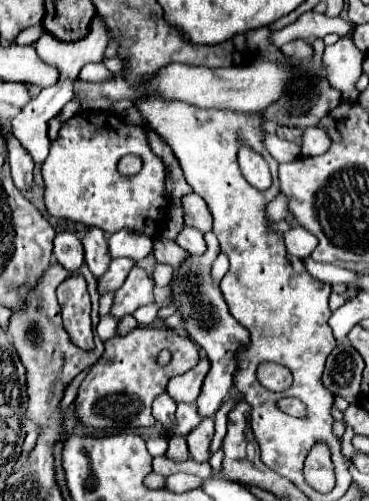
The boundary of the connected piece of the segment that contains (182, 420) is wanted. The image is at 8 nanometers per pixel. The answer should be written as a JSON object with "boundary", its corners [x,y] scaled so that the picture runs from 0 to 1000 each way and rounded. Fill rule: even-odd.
{"boundary":[[[485,804],[474,832],[480,832],[480,852],[469,856],[474,868],[507,868],[507,864],[523,860],[523,856],[539,848],[539,840],[545,840],[545,832],[534,828],[528,804]]]}

